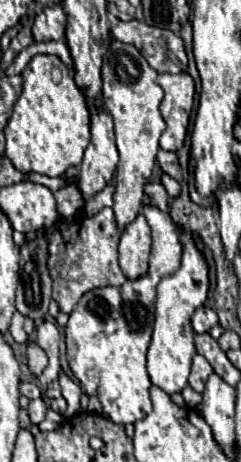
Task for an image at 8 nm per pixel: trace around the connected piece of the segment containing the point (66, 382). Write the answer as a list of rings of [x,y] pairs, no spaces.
[[[59,374],[59,384],[61,384],[61,392],[63,392],[63,398],[67,400],[67,410],[65,410],[65,416],[71,418],[75,416],[75,406],[77,406],[77,396],[81,396],[81,388],[79,384],[75,384],[69,376],[65,374]]]

